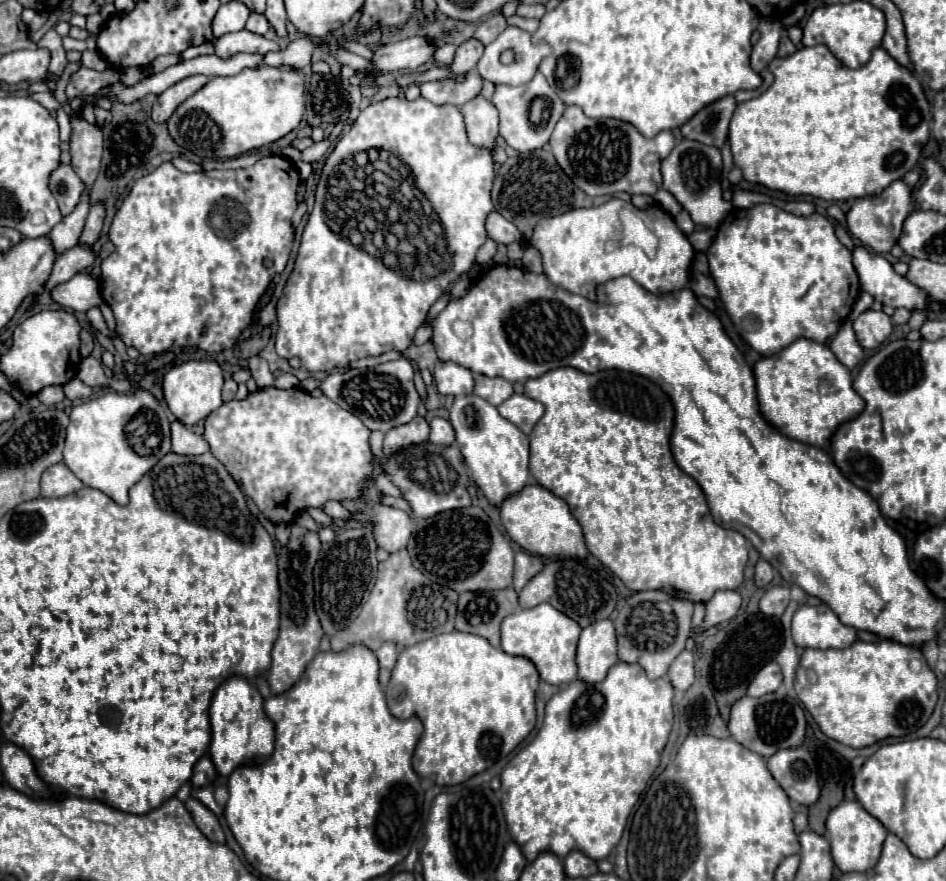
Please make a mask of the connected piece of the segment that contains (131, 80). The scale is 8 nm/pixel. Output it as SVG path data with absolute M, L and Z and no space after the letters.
M138 67L126 68L121 74L124 74L121 75L121 82L128 87L135 85L135 83L139 82L144 77L142 69Z

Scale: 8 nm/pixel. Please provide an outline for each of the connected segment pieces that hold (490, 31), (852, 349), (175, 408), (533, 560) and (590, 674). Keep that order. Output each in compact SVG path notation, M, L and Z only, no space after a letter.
M499 13L499 15L493 15L493 17L485 19L485 21L477 27L475 37L477 37L483 45L489 45L489 43L499 35L499 33L505 31L505 27L507 27L505 17L503 17L501 13Z
M845 321L841 325L841 329L837 331L837 335L831 339L829 343L831 351L835 353L835 357L849 369L853 369L855 365L861 363L861 359L865 357L865 351L863 347L859 345L857 337L855 337L855 331L853 331L853 321Z
M185 361L183 365L171 367L163 379L163 393L171 413L187 427L203 421L211 411L221 407L223 371L215 361Z
M517 551L515 553L515 575L513 575L513 587L521 591L525 587L525 581L529 577L537 575L543 569L543 561L537 555L531 555L527 551Z
M601 619L593 625L587 625L579 637L577 647L579 677L589 683L603 681L607 671L617 661L617 635L613 621Z

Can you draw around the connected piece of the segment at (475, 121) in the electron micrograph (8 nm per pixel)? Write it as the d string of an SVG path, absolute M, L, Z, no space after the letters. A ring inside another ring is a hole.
M475 97L473 101L461 107L465 113L465 125L469 133L469 141L477 147L491 149L495 137L499 133L499 113L495 105L485 97Z

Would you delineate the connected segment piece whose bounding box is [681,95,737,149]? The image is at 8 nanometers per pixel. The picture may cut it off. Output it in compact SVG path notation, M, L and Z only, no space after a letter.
M727 95L727 97L707 105L705 109L701 109L689 123L685 123L681 127L681 133L685 137L693 137L695 141L721 149L727 139L727 127L729 127L735 107L737 107L737 103L735 103L733 95Z

